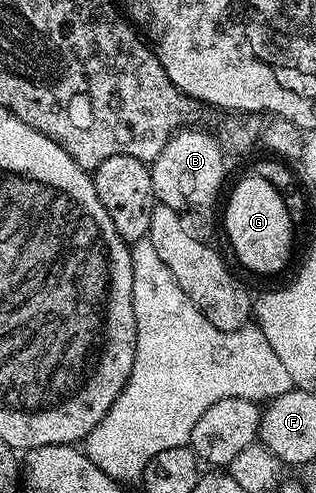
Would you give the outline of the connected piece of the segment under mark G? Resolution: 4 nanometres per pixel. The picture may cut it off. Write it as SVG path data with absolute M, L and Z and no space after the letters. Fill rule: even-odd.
M252 173L246 174L246 179L241 179L233 187L229 200L225 203L225 235L237 254L237 259L249 271L257 275L273 275L281 271L289 263L293 255L293 218L287 213L287 205L283 205L283 197L271 185L271 181L263 181L263 177Z

